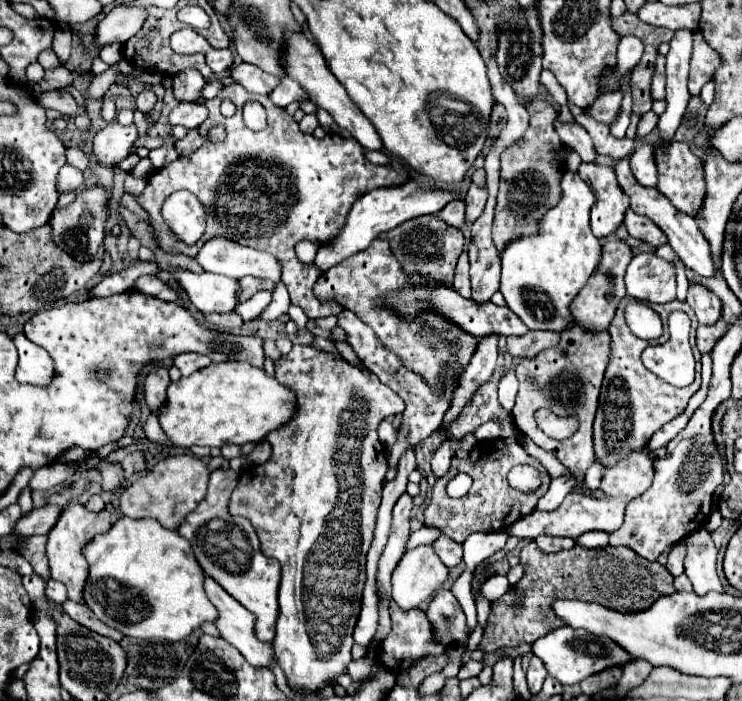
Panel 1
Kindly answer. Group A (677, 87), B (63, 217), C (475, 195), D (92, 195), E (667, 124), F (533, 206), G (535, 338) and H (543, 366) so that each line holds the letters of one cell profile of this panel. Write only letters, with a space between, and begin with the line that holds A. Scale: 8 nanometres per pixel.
A E
B D
C
F
G
H

